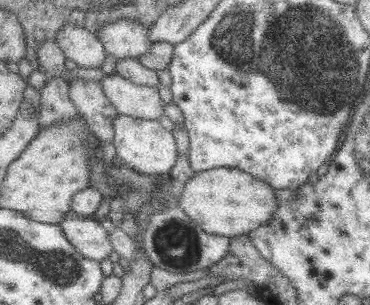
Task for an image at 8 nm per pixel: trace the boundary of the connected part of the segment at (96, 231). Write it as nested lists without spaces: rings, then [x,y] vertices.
[[[71,211],[60,227],[67,240],[87,259],[101,262],[115,252],[110,233],[94,217],[86,218]]]

